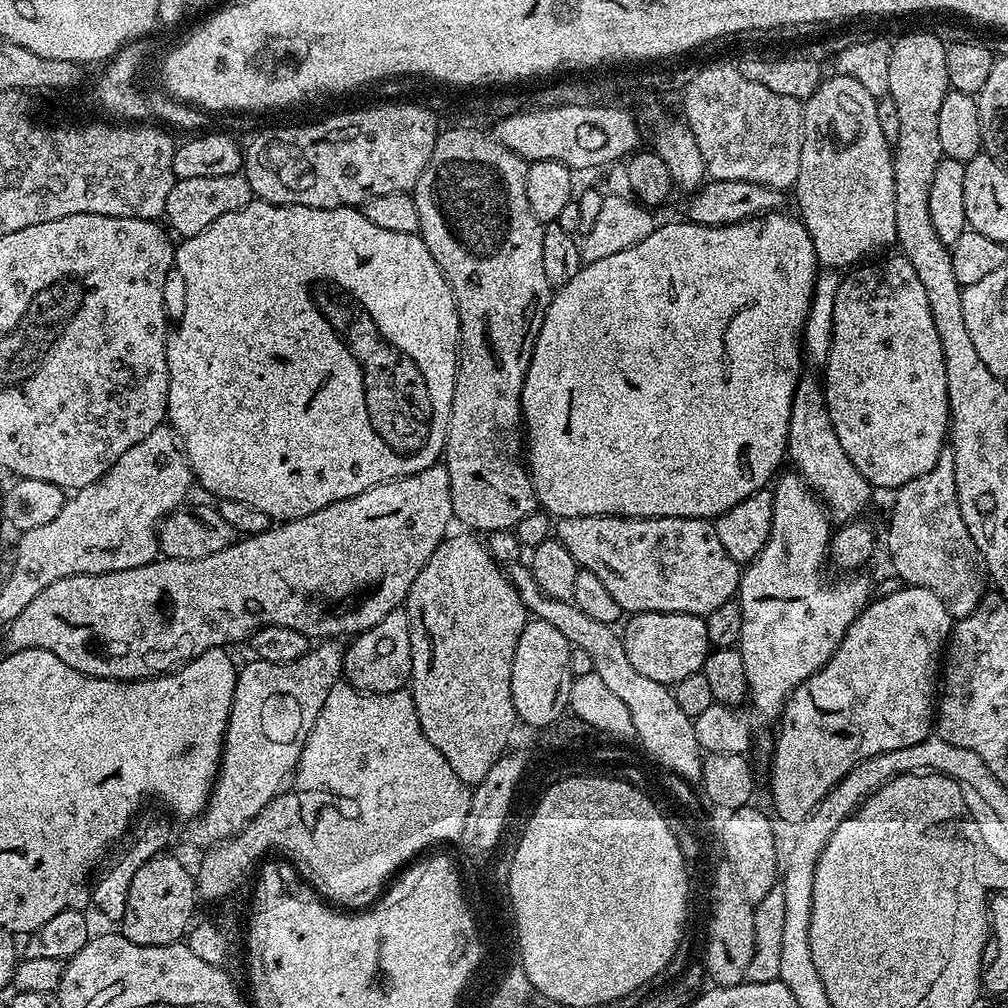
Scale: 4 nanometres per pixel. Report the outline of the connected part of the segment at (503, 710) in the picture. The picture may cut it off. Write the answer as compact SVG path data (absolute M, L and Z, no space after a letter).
M449 535L430 554L426 566L410 586L406 611L412 643L410 691L429 742L450 762L450 770L466 785L474 786L490 774L490 766L505 755L508 739L518 728L514 698L510 694L510 674L516 657L518 638L528 625L530 613L522 606L518 590L508 581L507 571L491 556L487 543L479 535Z

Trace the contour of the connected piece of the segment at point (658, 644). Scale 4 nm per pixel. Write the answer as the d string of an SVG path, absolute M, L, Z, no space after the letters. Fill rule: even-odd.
M638 612L622 628L626 655L638 674L675 686L682 678L701 671L708 657L710 645L704 617L694 614L670 614L669 612Z

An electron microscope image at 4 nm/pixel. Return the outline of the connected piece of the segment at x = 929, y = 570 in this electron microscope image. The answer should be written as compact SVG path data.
M951 450L941 452L934 470L926 470L926 474L906 482L895 489L893 496L896 497L892 500L892 517L888 520L888 556L893 570L905 585L938 594L953 618L970 615L985 594L986 569L978 546L970 538L970 530L966 530L966 522L962 522L954 482L954 454Z

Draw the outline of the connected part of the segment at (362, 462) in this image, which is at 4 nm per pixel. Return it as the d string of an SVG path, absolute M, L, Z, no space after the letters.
M254 198L242 210L234 210L230 214L222 214L202 234L185 236L174 248L174 272L184 283L184 309L180 312L180 325L171 329L168 345L166 346L166 362L168 363L168 415L167 423L176 431L183 447L188 464L192 467L192 474L197 485L200 484L220 500L246 502L246 506L254 506L266 513L273 522L297 520L306 518L306 514L314 514L326 506L339 500L354 498L366 490L388 480L401 480L407 476L418 474L426 470L431 464L441 459L444 450L444 439L452 413L452 399L456 385L456 366L458 363L458 349L460 346L460 319L456 309L456 299L444 277L444 271L434 262L434 254L426 246L426 242L415 232L398 234L394 230L382 230L382 226L374 226L370 218L366 218L359 207L355 208L311 208L301 204L272 204L269 200Z

